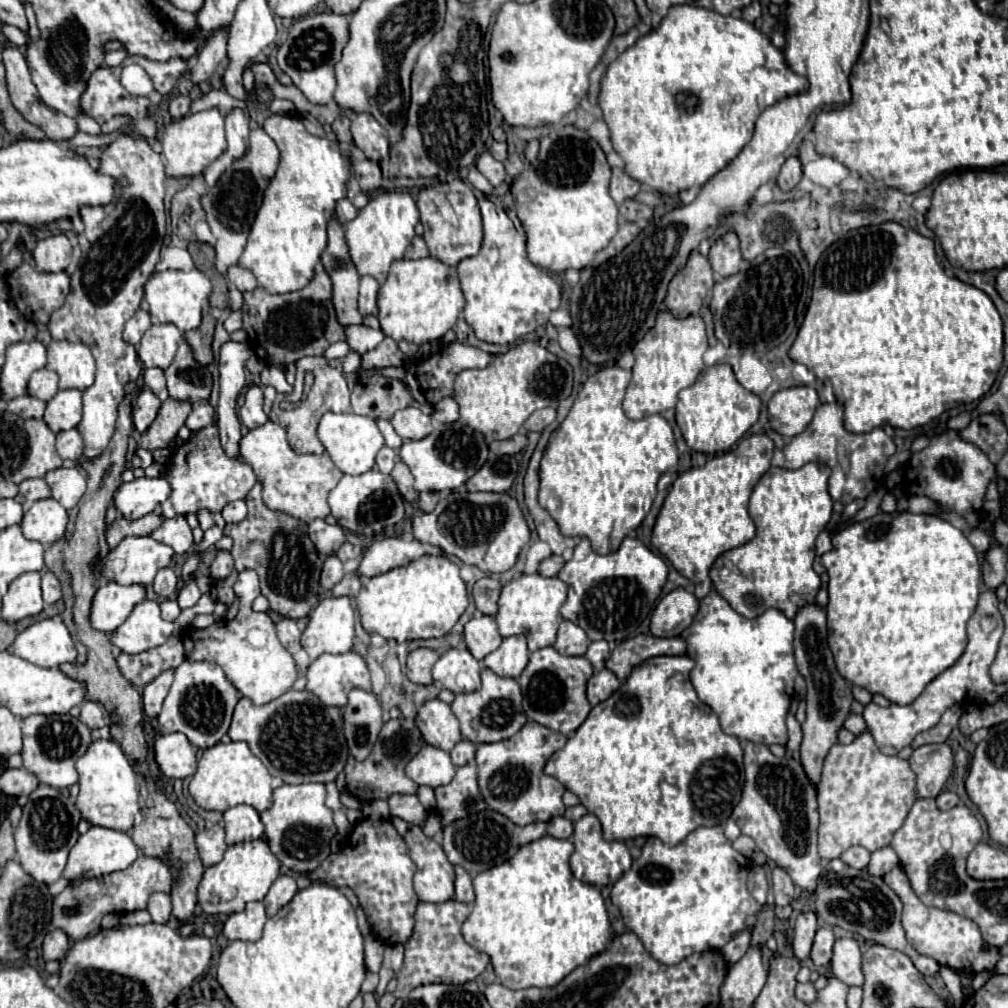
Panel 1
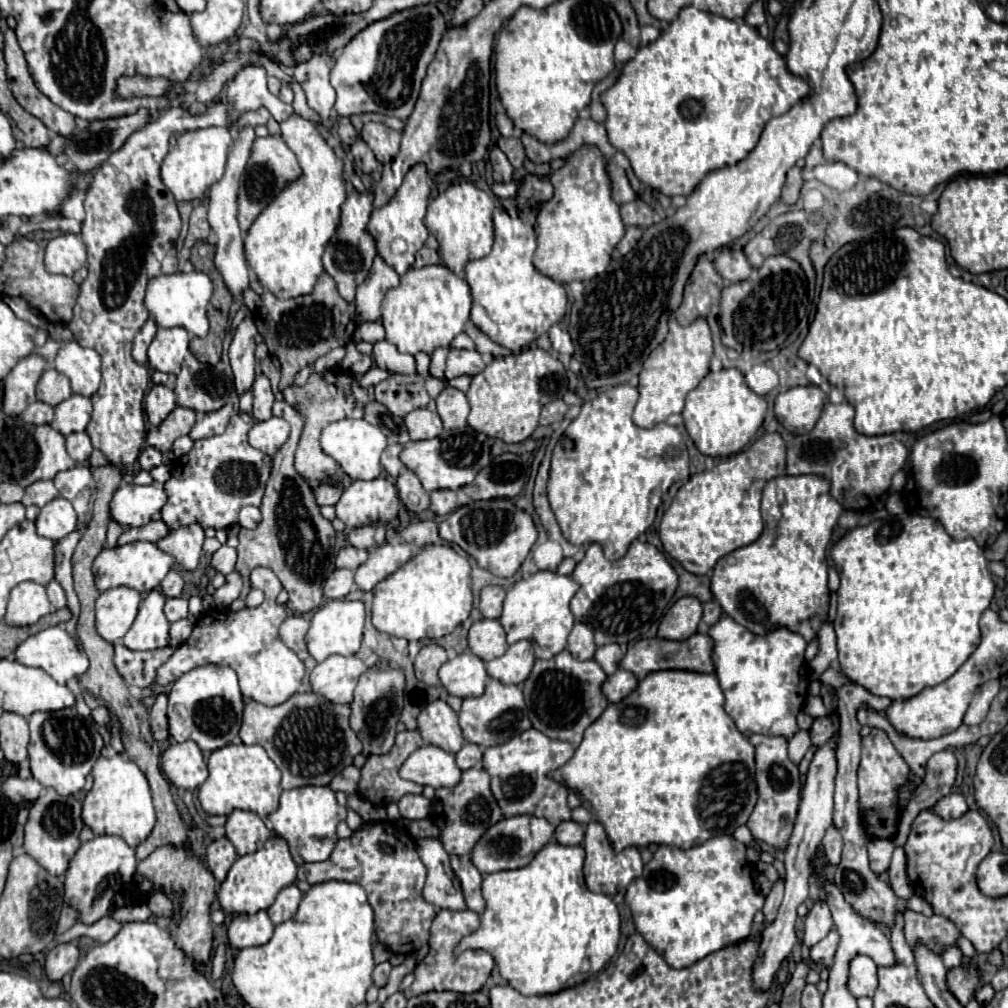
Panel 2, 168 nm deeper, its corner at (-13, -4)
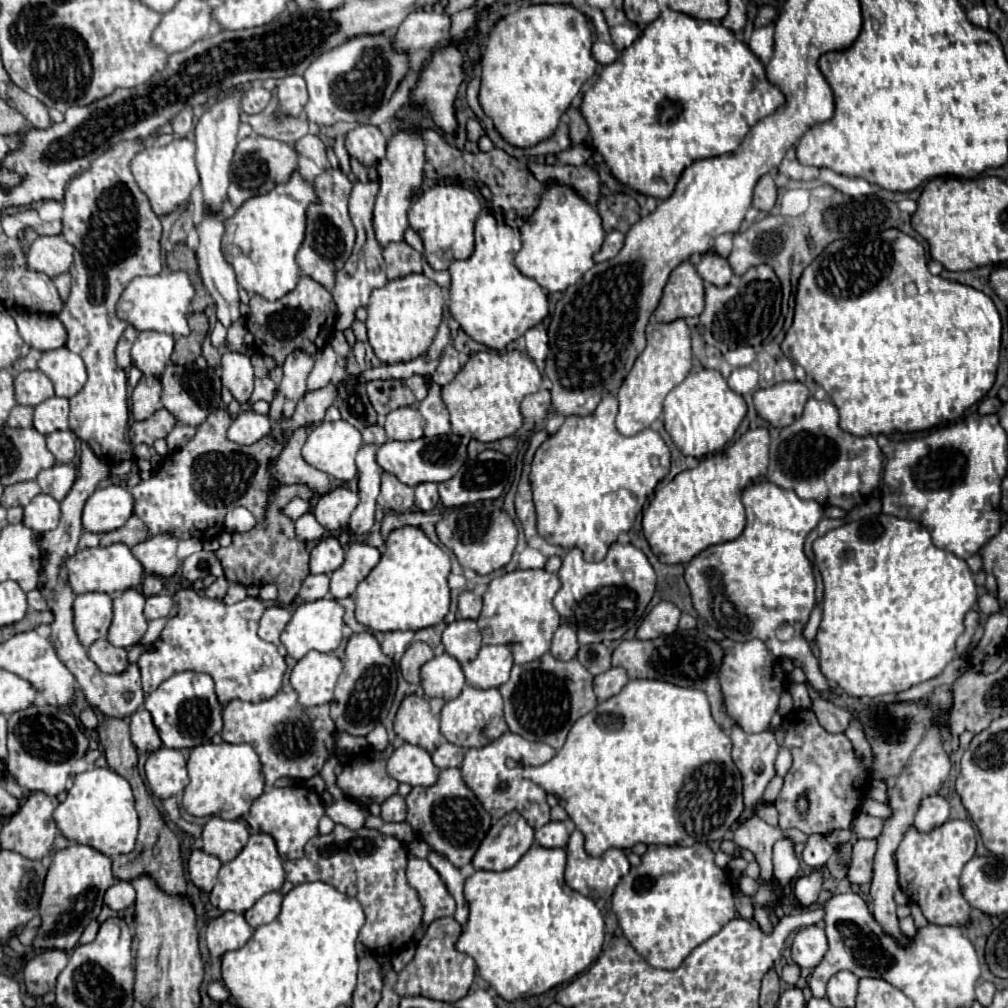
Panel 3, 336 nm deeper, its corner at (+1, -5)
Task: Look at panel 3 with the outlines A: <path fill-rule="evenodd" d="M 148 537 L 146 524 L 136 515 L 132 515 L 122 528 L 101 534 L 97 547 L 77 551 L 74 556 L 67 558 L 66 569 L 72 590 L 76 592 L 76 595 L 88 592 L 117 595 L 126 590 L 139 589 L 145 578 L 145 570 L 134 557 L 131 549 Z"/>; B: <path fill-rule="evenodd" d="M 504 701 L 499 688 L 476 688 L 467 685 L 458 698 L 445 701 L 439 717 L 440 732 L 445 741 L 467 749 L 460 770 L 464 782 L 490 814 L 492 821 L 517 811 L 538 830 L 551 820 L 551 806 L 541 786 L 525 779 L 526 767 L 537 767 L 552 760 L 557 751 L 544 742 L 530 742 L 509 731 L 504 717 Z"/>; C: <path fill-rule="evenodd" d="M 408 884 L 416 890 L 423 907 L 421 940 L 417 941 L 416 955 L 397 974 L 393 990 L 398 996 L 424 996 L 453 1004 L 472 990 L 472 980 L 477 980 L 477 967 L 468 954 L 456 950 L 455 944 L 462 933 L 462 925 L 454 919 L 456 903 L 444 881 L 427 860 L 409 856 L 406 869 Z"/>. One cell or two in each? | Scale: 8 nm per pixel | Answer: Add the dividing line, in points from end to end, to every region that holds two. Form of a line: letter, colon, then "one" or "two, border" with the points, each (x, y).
A: two, border (98, 545), (104, 546), (120, 542), (125, 543), (131, 548)
B: two, border (508, 731), (502, 733), (486, 745), (469, 747), (467, 749)
C: two, border (452, 917), (437, 917), (430, 921), (422, 930)

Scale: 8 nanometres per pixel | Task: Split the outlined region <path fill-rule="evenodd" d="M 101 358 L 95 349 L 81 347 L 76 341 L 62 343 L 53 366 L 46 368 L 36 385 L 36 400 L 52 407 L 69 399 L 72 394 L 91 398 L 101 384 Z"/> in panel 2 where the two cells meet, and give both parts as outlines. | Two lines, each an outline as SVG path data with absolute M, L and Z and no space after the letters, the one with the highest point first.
M76 341L62 343L53 368L66 375L72 393L91 398L101 384L101 358L95 349L81 347Z
M53 366L46 368L36 385L36 400L52 407L72 396L70 381Z

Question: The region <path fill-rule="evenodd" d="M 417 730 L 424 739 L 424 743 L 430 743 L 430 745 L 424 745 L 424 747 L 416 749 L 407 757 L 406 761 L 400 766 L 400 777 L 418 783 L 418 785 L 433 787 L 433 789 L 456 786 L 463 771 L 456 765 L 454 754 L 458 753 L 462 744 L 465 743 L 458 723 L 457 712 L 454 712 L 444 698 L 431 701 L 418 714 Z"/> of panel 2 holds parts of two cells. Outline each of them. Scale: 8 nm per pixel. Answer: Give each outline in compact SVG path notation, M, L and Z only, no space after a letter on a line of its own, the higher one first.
M444 698L431 701L422 708L417 718L417 730L424 743L440 747L451 754L458 753L465 743L458 723L458 714Z
M434 745L416 749L399 769L400 777L433 789L456 786L462 772L456 765L454 754Z

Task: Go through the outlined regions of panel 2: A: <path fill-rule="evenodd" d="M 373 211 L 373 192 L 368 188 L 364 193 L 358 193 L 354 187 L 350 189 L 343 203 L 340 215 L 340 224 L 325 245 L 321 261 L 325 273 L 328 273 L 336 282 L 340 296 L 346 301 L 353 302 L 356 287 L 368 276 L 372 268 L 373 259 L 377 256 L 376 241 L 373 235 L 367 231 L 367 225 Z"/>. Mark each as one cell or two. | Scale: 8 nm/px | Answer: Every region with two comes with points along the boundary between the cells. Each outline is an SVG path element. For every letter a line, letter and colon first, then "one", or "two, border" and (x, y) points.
A: one

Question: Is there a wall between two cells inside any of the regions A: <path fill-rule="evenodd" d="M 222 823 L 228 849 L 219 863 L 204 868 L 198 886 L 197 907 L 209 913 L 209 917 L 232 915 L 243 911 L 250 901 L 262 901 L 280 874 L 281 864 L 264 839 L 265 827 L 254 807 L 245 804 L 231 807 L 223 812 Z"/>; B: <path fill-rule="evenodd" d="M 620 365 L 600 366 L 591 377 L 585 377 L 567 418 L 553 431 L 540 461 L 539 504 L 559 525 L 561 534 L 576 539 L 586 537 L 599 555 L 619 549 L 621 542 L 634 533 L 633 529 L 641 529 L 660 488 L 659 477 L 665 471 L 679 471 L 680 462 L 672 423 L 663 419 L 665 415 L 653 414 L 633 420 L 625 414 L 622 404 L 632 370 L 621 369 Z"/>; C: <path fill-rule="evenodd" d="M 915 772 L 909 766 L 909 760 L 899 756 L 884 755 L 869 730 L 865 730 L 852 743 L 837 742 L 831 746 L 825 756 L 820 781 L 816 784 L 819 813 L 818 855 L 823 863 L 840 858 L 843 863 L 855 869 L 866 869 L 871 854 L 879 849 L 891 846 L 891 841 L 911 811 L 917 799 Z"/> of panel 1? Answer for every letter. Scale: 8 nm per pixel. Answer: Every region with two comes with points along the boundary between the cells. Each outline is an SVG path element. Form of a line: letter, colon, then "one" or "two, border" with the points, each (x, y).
A: two, border (263, 838), (235, 842), (228, 846)
B: one
C: two, border (871, 853), (860, 845), (851, 845), (840, 857)

